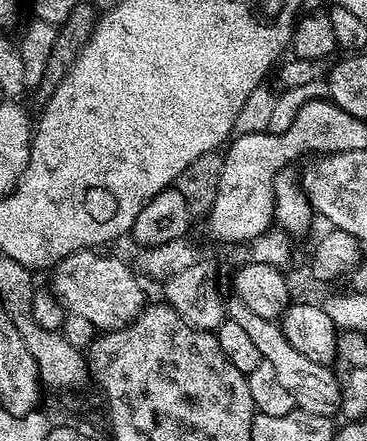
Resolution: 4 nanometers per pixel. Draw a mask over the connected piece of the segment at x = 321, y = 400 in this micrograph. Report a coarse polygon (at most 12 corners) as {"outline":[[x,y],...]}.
{"outline":[[246,302],[226,316],[246,329],[299,411],[331,417],[340,387],[329,365],[286,342],[279,323]]}

